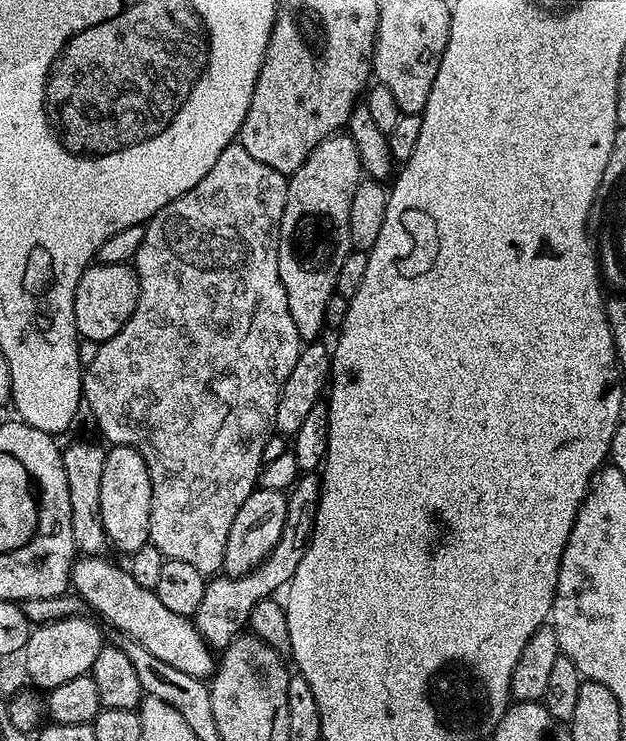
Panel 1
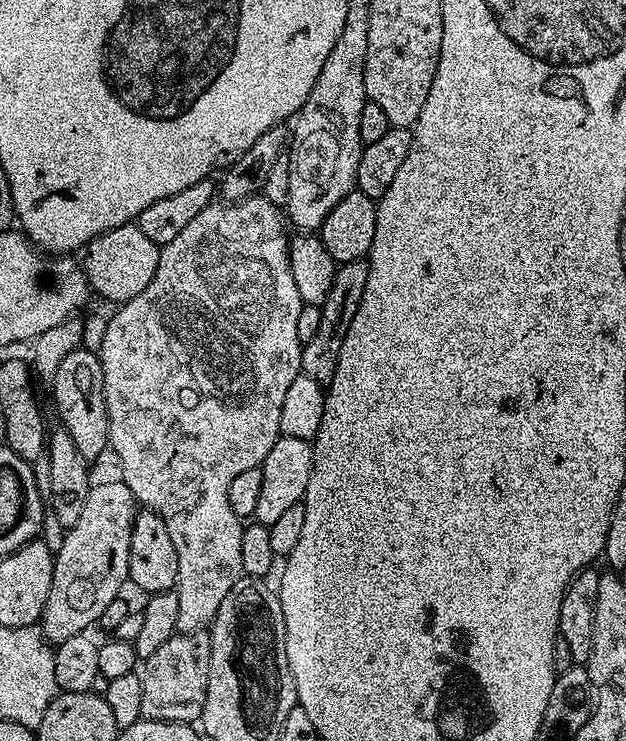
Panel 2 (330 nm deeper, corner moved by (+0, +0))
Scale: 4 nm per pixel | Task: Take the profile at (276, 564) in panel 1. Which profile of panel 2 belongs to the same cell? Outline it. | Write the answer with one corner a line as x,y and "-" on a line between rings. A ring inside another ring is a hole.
207,631
179,633
170,637
159,650
154,650
154,654
150,654
150,658
143,661
142,671
139,673
142,682
143,719
174,722
175,724
192,724
199,721
204,715
211,653
212,638

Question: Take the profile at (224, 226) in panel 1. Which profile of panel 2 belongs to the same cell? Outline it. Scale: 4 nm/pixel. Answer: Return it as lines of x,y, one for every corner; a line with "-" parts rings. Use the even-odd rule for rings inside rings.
262,194
247,196
244,200
235,202
208,204
202,214
197,214
175,236
174,242
161,247
158,270
154,270
150,286
146,286
146,290
142,290
138,298
130,298
113,311
116,313
109,318
108,325
104,328
104,337
100,340
100,348
98,347
106,394
108,443
111,451
116,451
116,460
120,463
119,475
124,484
130,486
137,505
158,514
158,518
166,522
166,530
170,530
174,550
178,550
178,578
174,589
178,594
177,633
205,631
216,619
218,606
222,606
222,598
226,598
226,594
230,594
232,587
244,576
242,534
245,525
242,523
242,517
234,514
230,506
230,482
234,482
234,478
238,478
238,474
245,470
259,468
264,463
266,454
270,454
274,442
280,439
278,418
282,414
282,402
286,399
290,382
294,382
294,378
301,375
302,345
298,338
298,314
302,314
305,303
298,294
298,286
294,286
294,274
290,274
289,239
285,213

